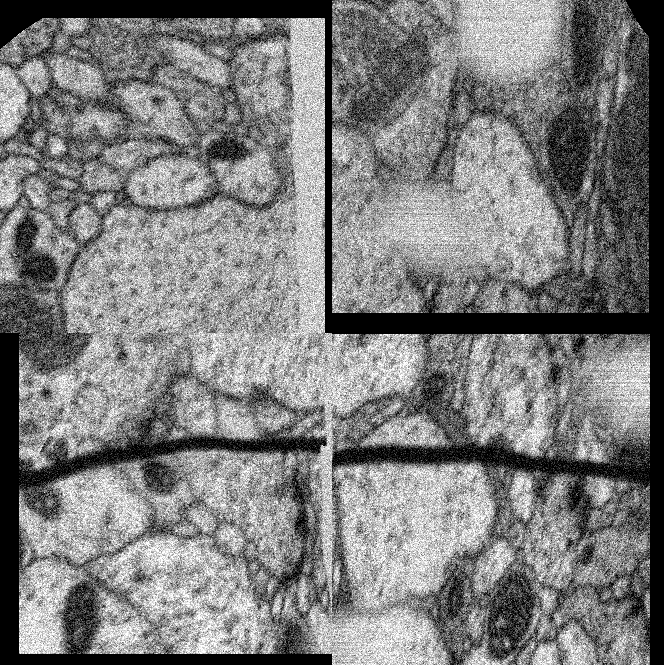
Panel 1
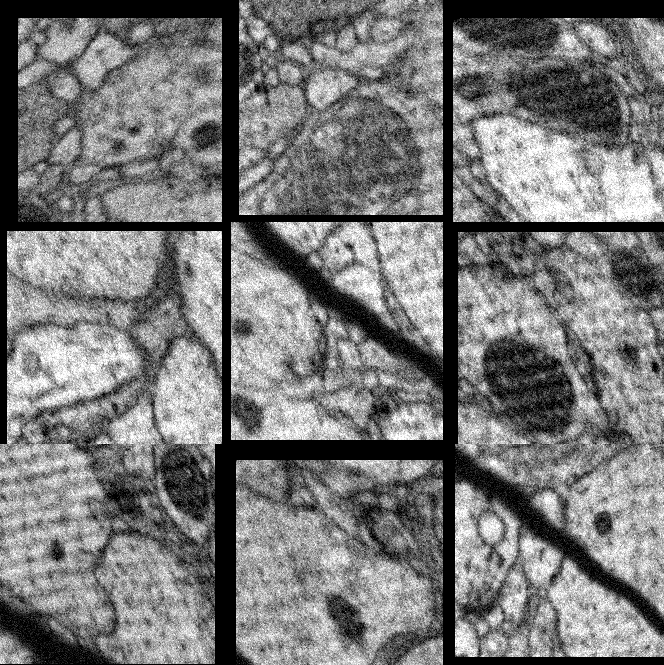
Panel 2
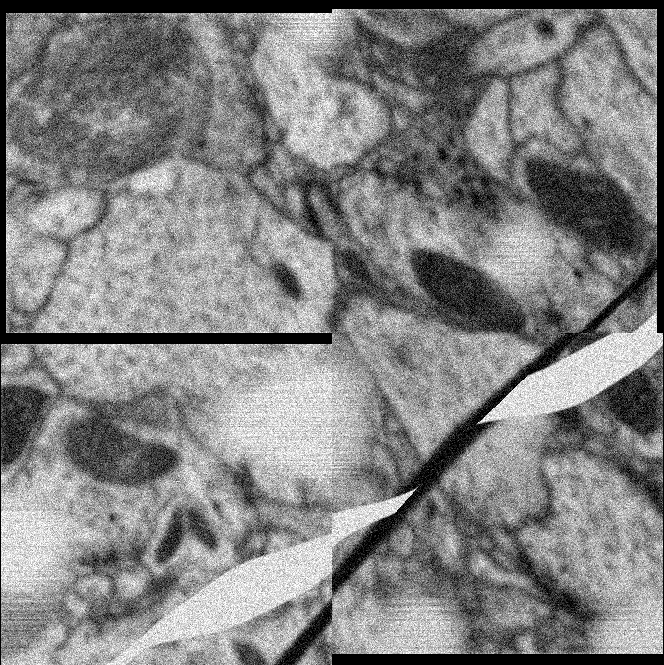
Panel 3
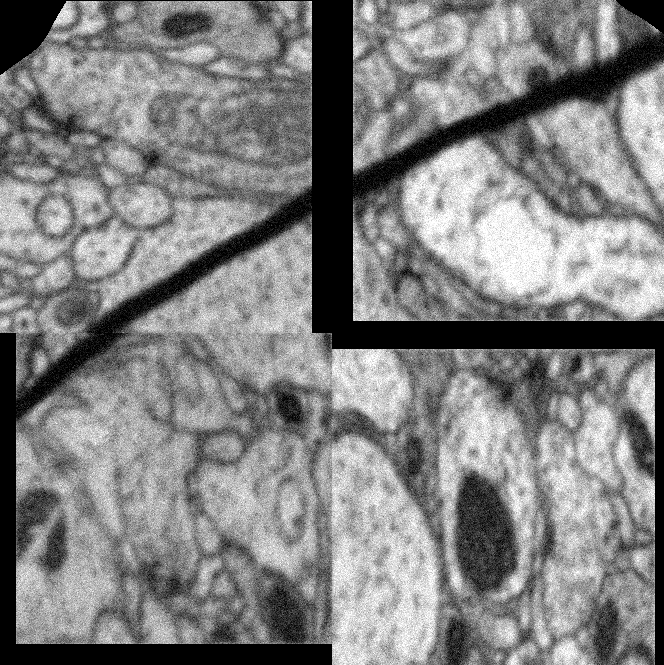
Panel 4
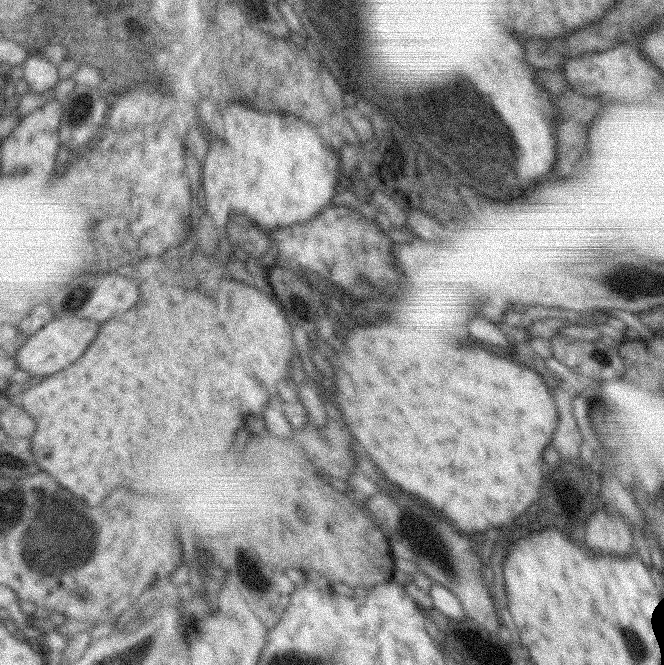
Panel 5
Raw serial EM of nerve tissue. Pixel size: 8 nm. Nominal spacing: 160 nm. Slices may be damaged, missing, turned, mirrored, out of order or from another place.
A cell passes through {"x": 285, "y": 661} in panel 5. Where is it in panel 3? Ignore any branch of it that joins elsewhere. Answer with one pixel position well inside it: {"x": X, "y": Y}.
{"x": 367, "y": 632}

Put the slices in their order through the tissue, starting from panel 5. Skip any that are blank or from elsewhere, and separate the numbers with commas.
5, 1, 3, 2, 4

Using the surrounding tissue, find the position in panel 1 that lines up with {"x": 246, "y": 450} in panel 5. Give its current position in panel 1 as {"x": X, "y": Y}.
{"x": 266, "y": 425}

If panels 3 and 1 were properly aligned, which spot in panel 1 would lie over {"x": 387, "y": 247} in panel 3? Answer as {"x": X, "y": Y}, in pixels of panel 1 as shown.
{"x": 488, "y": 415}

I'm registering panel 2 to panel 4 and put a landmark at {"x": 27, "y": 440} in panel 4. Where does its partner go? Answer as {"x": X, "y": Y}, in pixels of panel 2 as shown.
{"x": 157, "y": 164}

